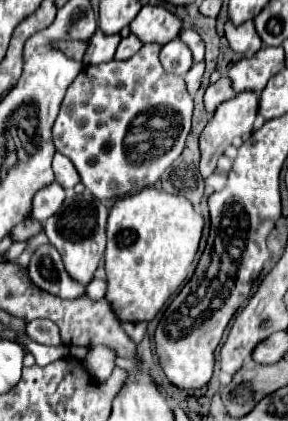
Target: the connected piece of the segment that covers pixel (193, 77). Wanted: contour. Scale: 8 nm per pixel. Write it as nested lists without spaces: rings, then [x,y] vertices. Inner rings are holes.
[[[195,63],[195,65],[189,69],[189,73],[185,75],[185,85],[187,85],[187,91],[189,91],[191,95],[195,95],[197,89],[199,89],[199,85],[201,85],[203,69],[205,69],[203,63]]]

